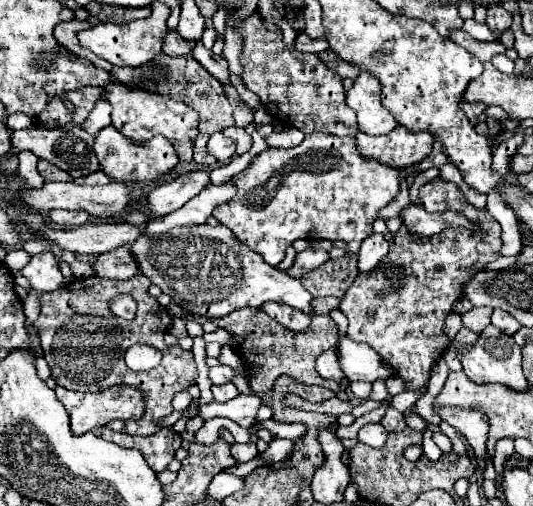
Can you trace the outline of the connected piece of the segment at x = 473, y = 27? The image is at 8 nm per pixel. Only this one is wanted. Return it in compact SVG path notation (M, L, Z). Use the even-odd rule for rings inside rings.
M468 19L468 21L464 21L464 27L462 27L464 31L468 31L474 39L478 39L478 41L500 41L500 33L496 35L494 31L490 31L490 27L486 27L484 23L478 23L478 21L474 21L474 19Z

